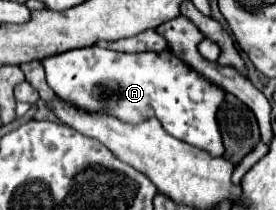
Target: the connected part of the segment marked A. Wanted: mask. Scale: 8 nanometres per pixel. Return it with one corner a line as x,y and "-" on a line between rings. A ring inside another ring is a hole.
88,46
44,58
42,64
52,92
86,114
110,114
126,124
158,118
170,136
206,150
212,156
224,152
216,120
216,112
226,96
224,88
198,74
192,66
180,62
180,58
168,50
124,54

